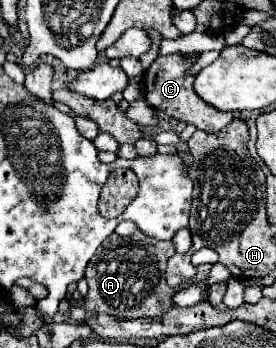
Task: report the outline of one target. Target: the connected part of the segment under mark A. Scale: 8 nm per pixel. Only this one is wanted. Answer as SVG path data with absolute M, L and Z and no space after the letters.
M141 231L131 237L113 233L103 241L85 269L85 279L89 283L89 291L83 299L85 309L91 313L107 313L119 319L161 317L173 307L173 289L165 283L165 265L173 253L173 241L159 241Z

